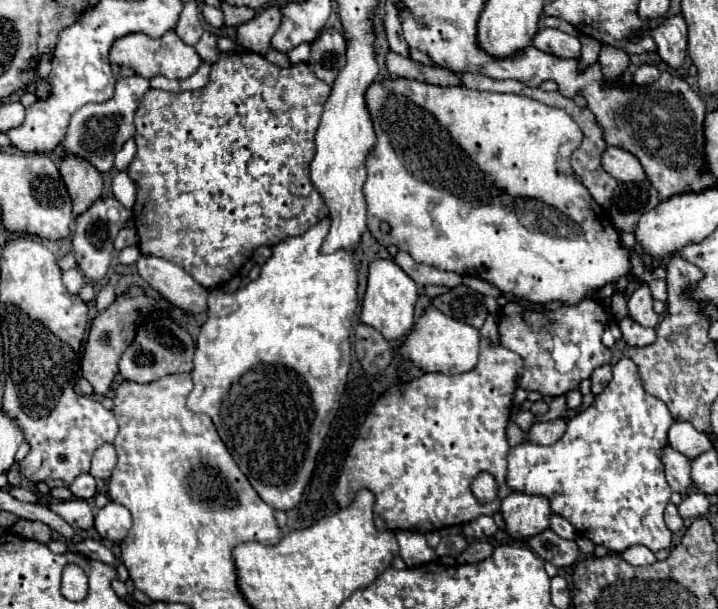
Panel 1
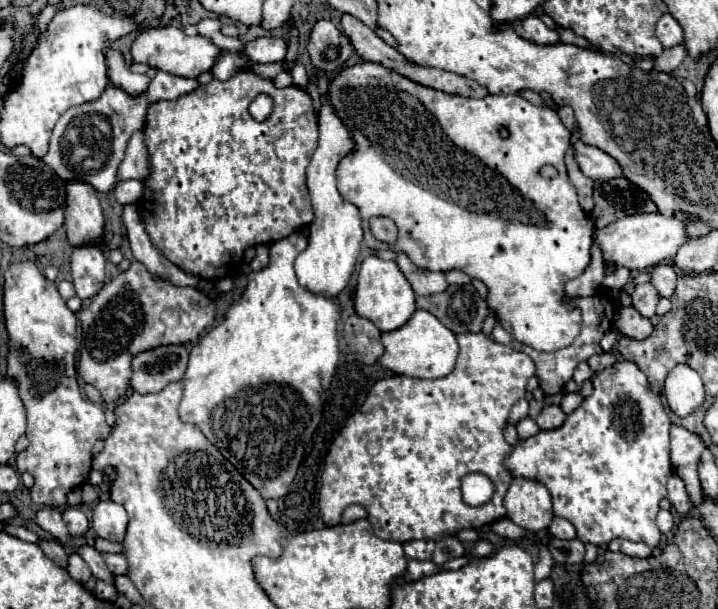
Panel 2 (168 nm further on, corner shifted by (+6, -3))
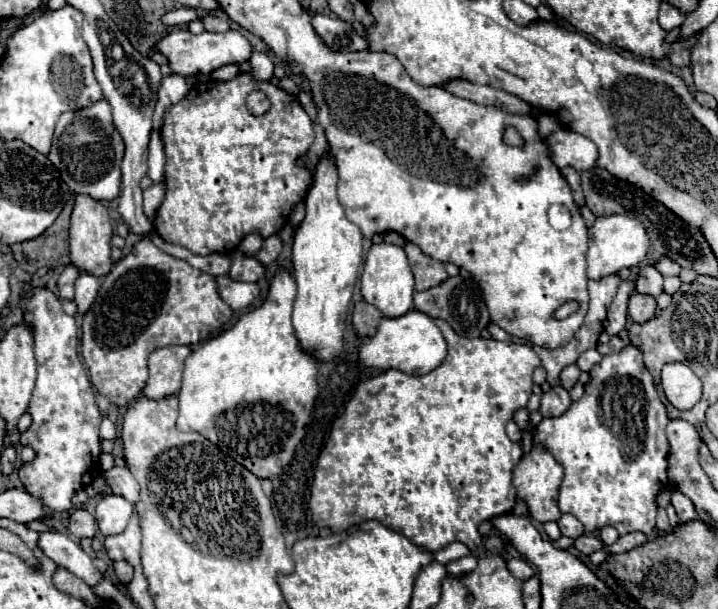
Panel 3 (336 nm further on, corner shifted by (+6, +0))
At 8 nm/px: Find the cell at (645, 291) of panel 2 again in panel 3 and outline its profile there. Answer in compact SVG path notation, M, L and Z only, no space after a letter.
M641 266L635 290L639 294L647 294L657 298L663 292L663 276L655 270L655 266Z

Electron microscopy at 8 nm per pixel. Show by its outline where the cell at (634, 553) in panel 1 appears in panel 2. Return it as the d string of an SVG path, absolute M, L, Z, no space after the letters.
M613 539L607 547L611 551L619 551L619 553L625 553L631 557L649 557L651 555L651 549L645 543L635 543L635 541L627 541L627 539Z

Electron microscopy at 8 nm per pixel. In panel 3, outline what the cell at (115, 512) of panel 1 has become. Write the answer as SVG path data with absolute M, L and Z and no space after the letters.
M107 494L97 504L95 520L103 536L121 534L129 522L129 514L133 514L133 504L129 504L123 496Z

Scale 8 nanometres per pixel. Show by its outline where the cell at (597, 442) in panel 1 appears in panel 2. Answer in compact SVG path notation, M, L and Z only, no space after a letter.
M617 361L615 365L597 371L591 381L593 393L585 397L571 415L567 415L559 429L541 429L537 435L521 439L505 459L505 465L513 477L543 481L551 491L555 515L571 521L583 543L605 547L611 539L621 537L657 547L661 533L655 525L655 517L659 501L667 495L665 483L673 473L669 461L669 415L659 397L651 391L645 373L631 361Z

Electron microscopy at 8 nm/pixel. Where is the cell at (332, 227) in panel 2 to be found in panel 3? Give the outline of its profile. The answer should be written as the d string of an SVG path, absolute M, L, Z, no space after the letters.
M333 156L317 162L313 184L305 198L307 214L293 238L293 268L297 280L297 298L293 306L293 326L299 342L307 352L315 352L317 360L333 360L343 350L345 314L355 290L359 266L363 262L361 230L347 220L343 206L335 194L337 166Z

